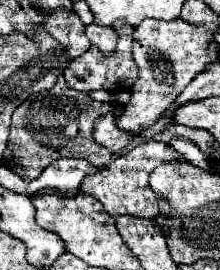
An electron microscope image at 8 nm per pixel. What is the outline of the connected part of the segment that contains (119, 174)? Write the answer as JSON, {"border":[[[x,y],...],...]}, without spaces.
{"border":[[[149,140],[143,144],[137,144],[135,148],[131,148],[127,154],[117,156],[107,168],[103,168],[97,174],[87,176],[81,182],[81,190],[87,194],[93,194],[95,198],[99,198],[99,202],[103,204],[103,208],[113,216],[137,216],[137,218],[155,218],[159,214],[159,206],[157,206],[157,198],[149,188],[149,174],[163,164],[165,160],[175,162],[179,160],[179,154],[165,142],[157,142],[157,140]]]}

